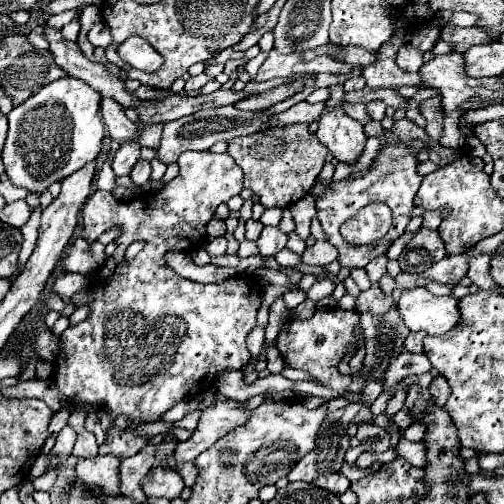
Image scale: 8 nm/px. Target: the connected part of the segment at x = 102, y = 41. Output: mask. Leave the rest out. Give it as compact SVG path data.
M97 21L93 27L91 27L91 43L93 43L93 47L107 47L107 43L111 43L111 35L109 35L109 31L107 31L107 27L105 27L105 23L103 21Z

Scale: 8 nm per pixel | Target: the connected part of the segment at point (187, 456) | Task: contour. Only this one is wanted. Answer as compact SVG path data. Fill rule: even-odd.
M225 401L217 403L213 407L207 407L201 413L199 427L193 431L191 439L185 443L177 443L177 449L173 453L175 461L193 461L199 453L211 447L219 437L227 435L237 425L243 425L249 417L249 409L239 409L237 401Z

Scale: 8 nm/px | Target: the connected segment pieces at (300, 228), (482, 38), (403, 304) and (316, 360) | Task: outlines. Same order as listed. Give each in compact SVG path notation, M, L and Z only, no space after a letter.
M307 195L301 201L293 203L289 209L291 209L293 219L295 219L295 233L303 241L307 241L309 235L311 235L311 217L315 217L315 201L313 201L313 197Z
M451 23L441 29L441 39L455 43L455 51L459 53L465 53L471 45L491 43L491 35L487 35L487 31L479 27L455 27Z
M425 287L403 291L397 301L397 311L409 331L425 331L429 335L445 335L459 323L457 299L451 295L437 297Z
M319 309L311 319L291 319L287 321L277 337L277 349L285 361L285 367L301 369L313 377L313 383L329 387L337 393L347 393L351 377L345 377L337 371L339 359L347 353L349 347L357 347L353 329L359 325L359 315L355 311L343 309Z

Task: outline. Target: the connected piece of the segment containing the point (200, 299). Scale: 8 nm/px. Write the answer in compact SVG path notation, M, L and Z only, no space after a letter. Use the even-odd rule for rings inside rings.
M187 151L179 157L179 175L165 185L161 193L141 195L131 203L121 203L107 191L95 191L83 207L83 237L97 239L99 231L107 231L113 225L121 227L121 237L117 239L117 251L107 263L97 269L91 279L91 289L95 293L95 303L91 303L91 315L71 325L63 331L61 349L57 355L57 367L53 385L67 397L73 407L83 405L103 405L111 411L111 421L117 417L127 417L129 425L125 429L109 425L107 441L99 447L99 453L115 455L119 459L131 457L151 441L151 437L139 435L137 425L159 421L165 411L183 401L191 391L201 391L203 385L215 383L217 375L225 369L243 369L249 361L249 351L245 345L247 333L255 327L255 317L259 311L261 287L253 277L235 275L223 283L197 283L177 275L171 267L165 265L165 251L179 249L189 251L191 243L205 239L205 227L215 215L217 205L227 203L233 195L239 195L243 189L243 171L227 153L211 151ZM133 241L145 241L145 249L133 259L125 261L125 249Z

